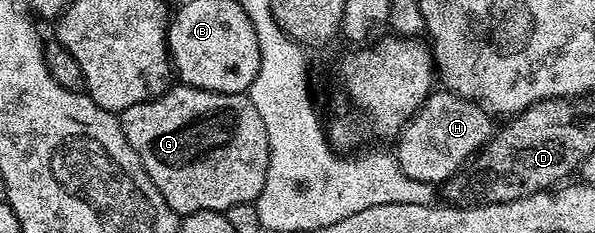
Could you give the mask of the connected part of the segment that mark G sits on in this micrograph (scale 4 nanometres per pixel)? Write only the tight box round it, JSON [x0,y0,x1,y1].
[122,83,269,215]

